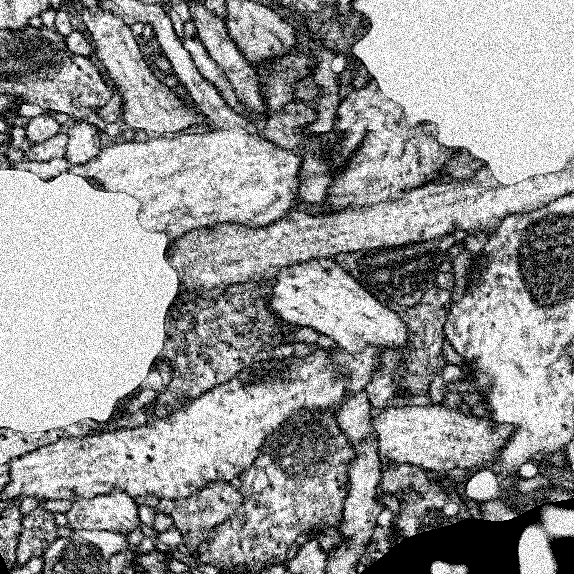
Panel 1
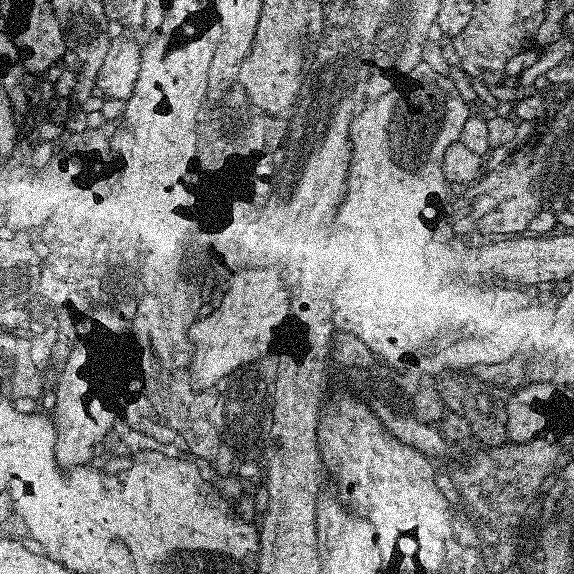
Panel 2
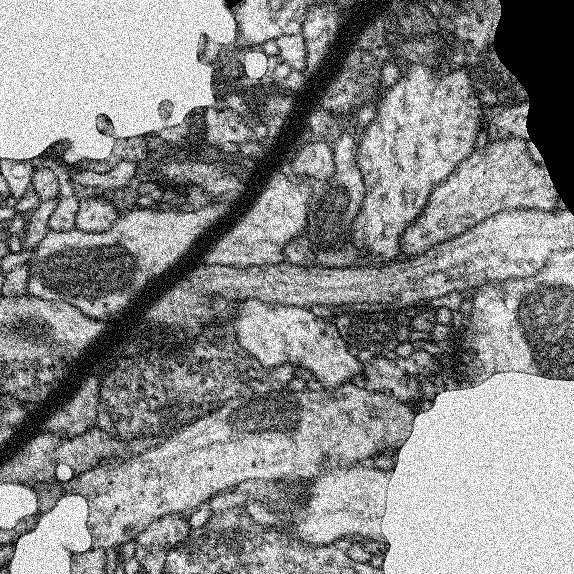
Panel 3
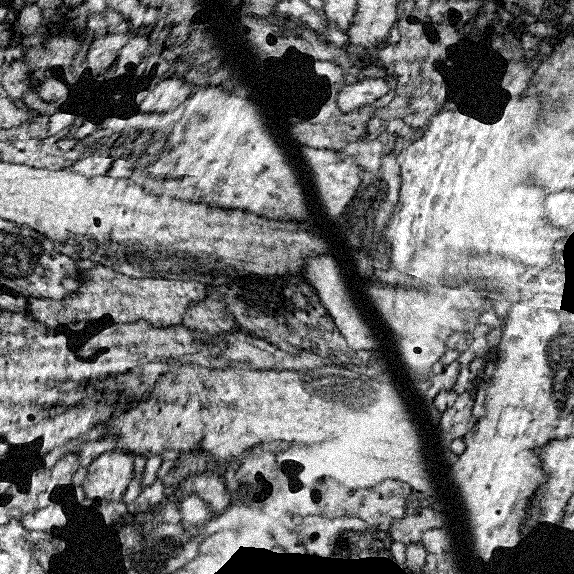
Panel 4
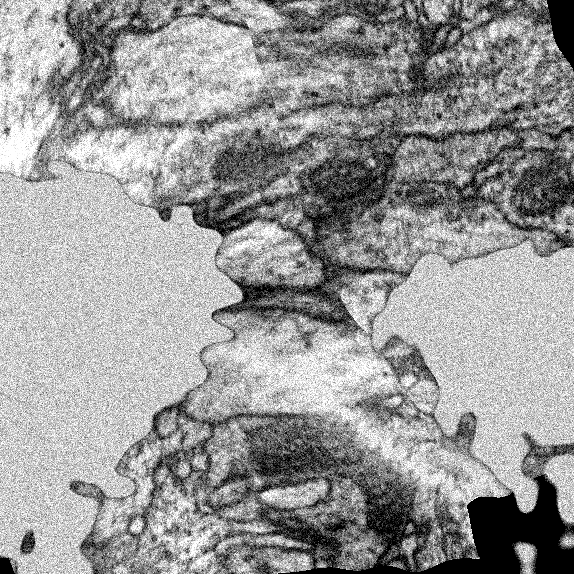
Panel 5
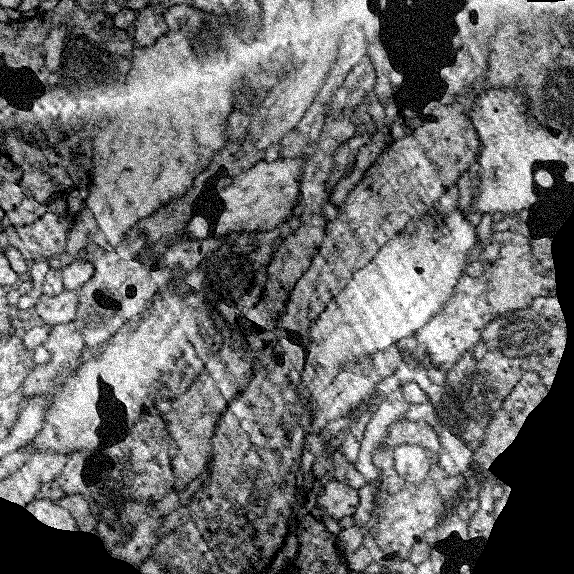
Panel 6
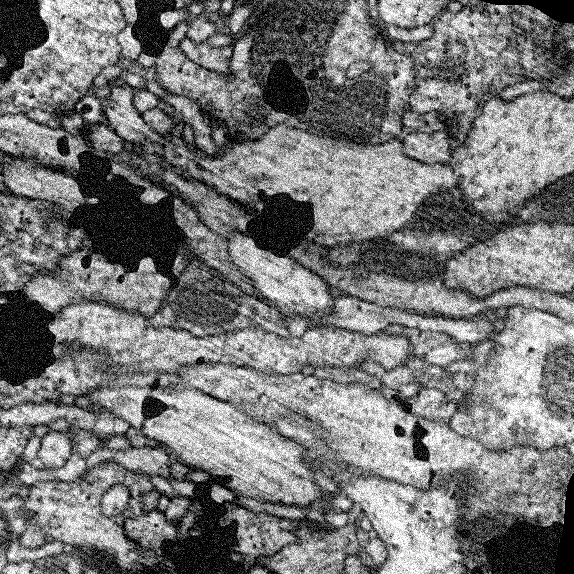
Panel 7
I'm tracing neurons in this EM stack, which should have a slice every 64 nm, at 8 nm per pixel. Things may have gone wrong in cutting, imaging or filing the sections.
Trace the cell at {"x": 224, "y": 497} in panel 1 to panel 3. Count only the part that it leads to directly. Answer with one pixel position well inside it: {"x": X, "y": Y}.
{"x": 154, "y": 546}

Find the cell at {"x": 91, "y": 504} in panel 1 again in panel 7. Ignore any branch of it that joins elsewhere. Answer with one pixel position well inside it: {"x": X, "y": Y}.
{"x": 56, "y": 447}

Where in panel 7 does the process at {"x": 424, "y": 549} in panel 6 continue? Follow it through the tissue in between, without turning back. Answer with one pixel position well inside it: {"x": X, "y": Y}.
{"x": 32, "y": 538}

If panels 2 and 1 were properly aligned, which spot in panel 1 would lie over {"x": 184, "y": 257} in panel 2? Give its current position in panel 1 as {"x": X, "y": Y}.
{"x": 285, "y": 379}

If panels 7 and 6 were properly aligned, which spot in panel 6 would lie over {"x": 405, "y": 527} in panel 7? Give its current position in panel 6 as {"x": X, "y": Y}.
{"x": 512, "y": 183}

